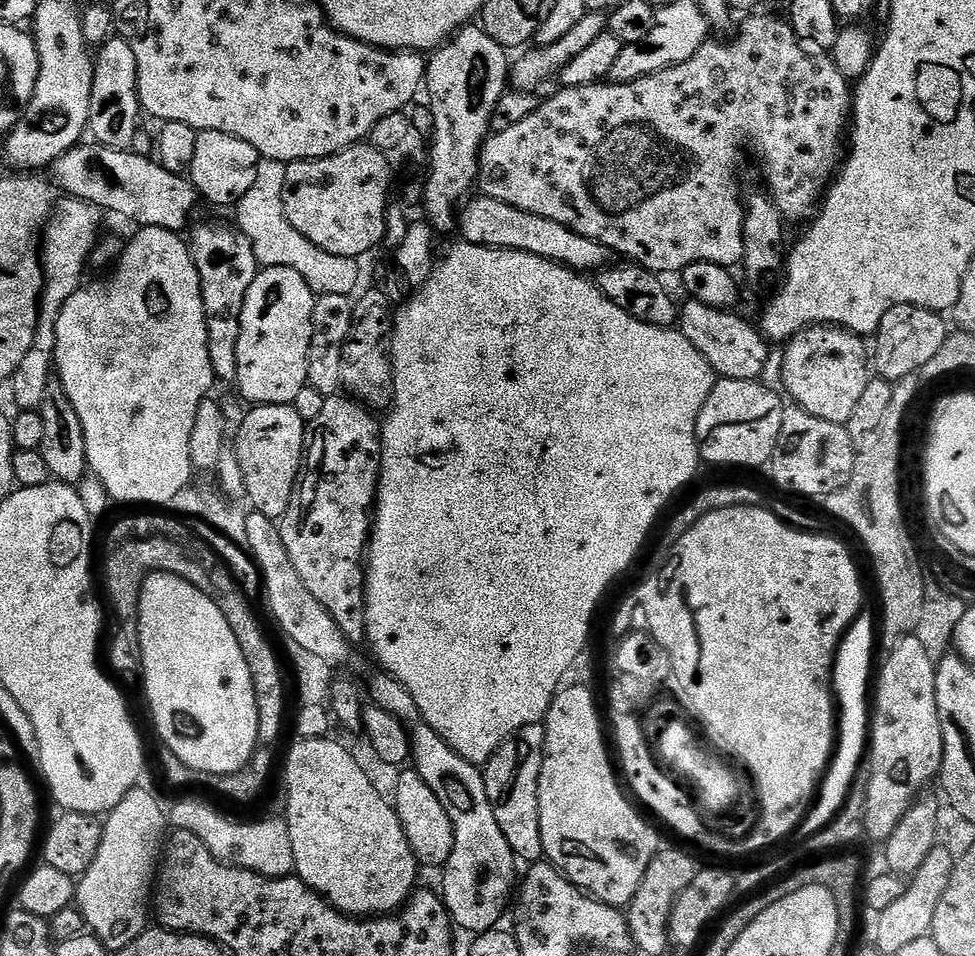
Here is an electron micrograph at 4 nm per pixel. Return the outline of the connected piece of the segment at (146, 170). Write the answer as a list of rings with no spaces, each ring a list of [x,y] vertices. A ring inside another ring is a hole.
[[[81,142],[53,161],[51,172],[51,183],[59,191],[61,188],[68,192],[64,194],[77,201],[95,204],[97,209],[104,211],[105,208],[116,216],[125,216],[140,228],[165,228],[183,233],[198,201],[198,193],[191,179],[166,170],[153,157],[151,160],[148,156],[139,156],[136,150]]]

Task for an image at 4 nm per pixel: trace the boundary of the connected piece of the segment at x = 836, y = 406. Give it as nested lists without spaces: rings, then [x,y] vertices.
[[[813,326],[793,336],[785,345],[786,352],[782,360],[782,380],[794,398],[793,403],[826,422],[847,425],[850,415],[854,414],[855,404],[863,395],[870,379],[870,362],[869,359],[868,362],[866,360],[864,344],[865,341],[856,333],[835,326]]]

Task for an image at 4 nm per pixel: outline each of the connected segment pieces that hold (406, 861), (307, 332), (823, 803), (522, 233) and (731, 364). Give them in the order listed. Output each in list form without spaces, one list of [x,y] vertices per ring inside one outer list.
[[[297,739],[295,741],[296,745],[288,752],[288,761],[284,764],[284,784],[288,787],[288,816],[286,815],[286,823],[290,834],[290,846],[294,850],[295,875],[299,876],[304,883],[309,884],[319,896],[324,897],[339,912],[357,918],[372,918],[377,914],[391,914],[403,908],[407,904],[409,896],[417,891],[416,868],[418,868],[418,861],[415,852],[411,849],[410,842],[407,841],[402,822],[399,821],[399,816],[395,807],[390,803],[389,797],[387,795],[384,797],[376,789],[376,784],[368,777],[367,770],[338,741],[332,739]]]
[[[264,268],[254,278],[253,285],[246,292],[242,306],[241,334],[238,337],[237,376],[235,387],[240,387],[241,401],[249,405],[290,404],[293,405],[302,388],[308,386],[308,355],[312,337],[312,315],[316,296],[306,286],[306,278],[298,270],[289,268]]]
[[[868,610],[861,611],[851,627],[841,637],[840,646],[836,651],[833,664],[833,695],[838,707],[838,731],[836,747],[825,776],[821,781],[817,798],[805,817],[800,831],[803,837],[809,837],[820,831],[847,803],[851,793],[854,776],[858,764],[863,761],[868,744],[870,730],[870,702],[866,696],[870,694],[870,668],[872,666],[872,650],[874,648],[874,622]]]
[[[483,194],[477,197],[471,197],[458,214],[458,232],[463,235],[461,237],[465,243],[532,253],[544,260],[563,264],[564,267],[581,274],[599,272],[613,263],[612,249],[579,235],[568,227],[562,226],[561,223],[554,222],[553,219],[543,218],[540,214],[531,214],[530,211],[519,210],[518,207],[510,206],[509,203],[500,202]]]
[[[688,298],[678,312],[678,329],[685,336],[687,347],[698,350],[710,362],[717,377],[726,380],[759,381],[768,360],[769,341],[755,323],[735,316],[735,311],[712,308],[710,305]]]

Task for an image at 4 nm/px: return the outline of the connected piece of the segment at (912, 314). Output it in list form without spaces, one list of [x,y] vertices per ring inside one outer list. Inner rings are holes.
[[[899,304],[890,310],[882,318],[878,330],[874,334],[876,340],[876,362],[874,358],[874,372],[879,379],[898,381],[905,380],[908,376],[916,376],[942,350],[950,335],[950,328],[944,325],[945,317],[938,312],[931,312],[925,308],[919,308],[916,304]]]

